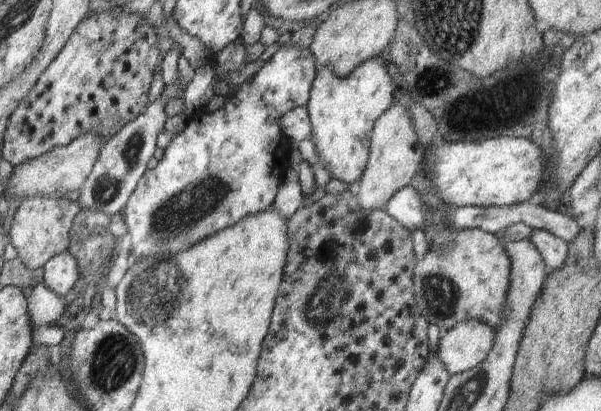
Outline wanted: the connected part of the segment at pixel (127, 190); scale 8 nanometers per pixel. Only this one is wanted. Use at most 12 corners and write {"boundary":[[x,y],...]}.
{"boundary":[[194,75],[175,84],[101,147],[77,201],[117,218],[164,132],[164,106]]}

